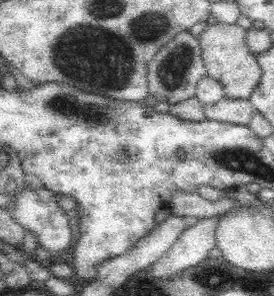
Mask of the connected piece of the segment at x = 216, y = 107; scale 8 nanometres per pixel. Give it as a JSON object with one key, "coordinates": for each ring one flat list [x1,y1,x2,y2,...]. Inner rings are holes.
{"coordinates":[[221,98,215,104,203,105,207,120,248,125,255,109,249,99]]}

